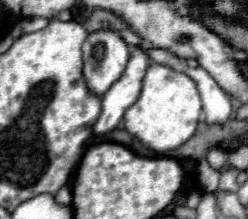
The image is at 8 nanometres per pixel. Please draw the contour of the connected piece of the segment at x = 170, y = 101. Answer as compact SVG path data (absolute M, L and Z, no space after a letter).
M150 64L142 80L140 98L124 114L124 128L134 138L138 138L146 148L164 154L192 138L198 126L200 110L202 110L200 94L196 90L196 84L186 74L160 64Z

